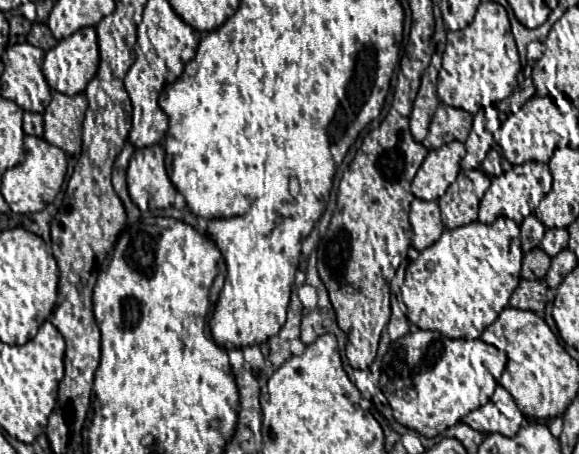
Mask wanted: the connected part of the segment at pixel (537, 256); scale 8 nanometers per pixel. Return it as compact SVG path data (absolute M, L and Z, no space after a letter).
M532 249L522 259L522 277L524 279L544 279L550 267L550 257L542 249Z

